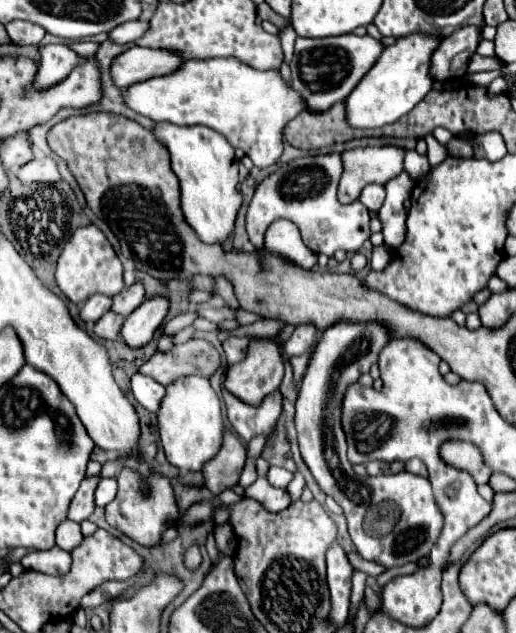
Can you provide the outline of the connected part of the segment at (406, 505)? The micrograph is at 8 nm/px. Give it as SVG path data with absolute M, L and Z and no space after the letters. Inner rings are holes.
M335 324L333 328L327 328L325 336L315 346L303 376L303 386L297 398L295 428L305 464L309 466L319 488L343 508L357 552L365 560L373 560L391 568L417 562L431 552L443 530L443 514L435 502L431 482L427 478L407 470L381 476L357 476L347 460L347 444L341 430L341 400L345 388L347 384L357 382L361 366L365 366L365 372L369 372L371 364L377 362L377 356L387 342L389 340L385 340L385 332L381 332L377 324ZM383 500L393 500L401 506L401 520L393 532L383 538L367 536L363 530L365 512L371 504L379 504Z

